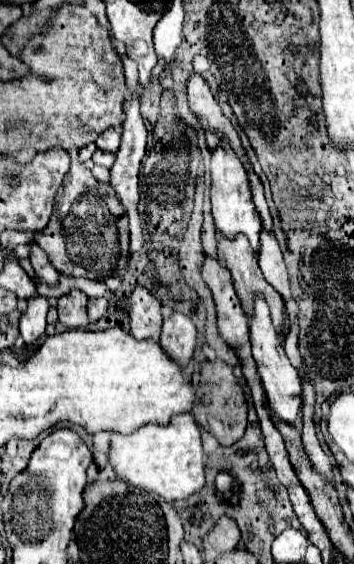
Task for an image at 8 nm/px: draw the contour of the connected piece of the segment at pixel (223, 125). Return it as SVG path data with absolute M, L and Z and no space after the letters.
M192 73L188 77L186 93L188 93L188 105L204 129L208 147L214 147L218 143L218 139L226 137L230 141L230 147L236 151L236 155L244 157L246 153L242 149L236 129L232 127L228 117L222 113L218 101L214 99L214 95L212 95L208 83L202 79L202 75Z

